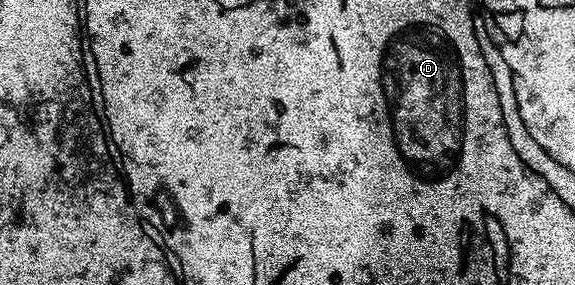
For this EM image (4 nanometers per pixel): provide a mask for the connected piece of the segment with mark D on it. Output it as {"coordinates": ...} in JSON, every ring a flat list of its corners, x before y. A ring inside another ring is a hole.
{"coordinates":[[403,20,403,24,407,24,407,36,391,48,391,60,387,60,387,92,391,92,393,119,399,132,395,142,420,173,445,174,451,164,463,164,463,148,467,148,467,68,463,68,463,52,451,40,451,32,435,20]]}

